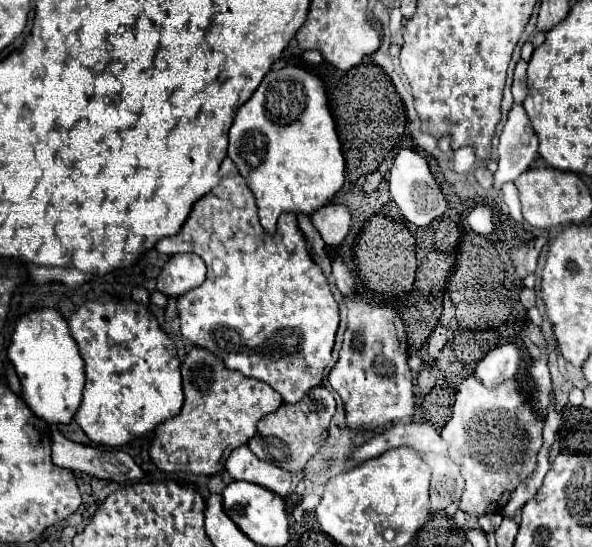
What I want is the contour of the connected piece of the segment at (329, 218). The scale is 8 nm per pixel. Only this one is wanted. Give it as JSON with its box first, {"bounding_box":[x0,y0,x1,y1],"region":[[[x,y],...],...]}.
{"bounding_box":[311,204,351,246],"region":[[[329,204],[311,216],[313,226],[327,246],[337,246],[345,240],[351,226],[351,212],[341,204]]]}

